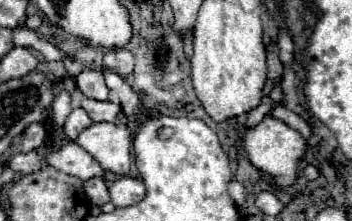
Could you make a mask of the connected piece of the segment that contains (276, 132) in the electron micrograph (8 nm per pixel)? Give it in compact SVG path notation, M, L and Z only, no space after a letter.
M268 115L256 127L252 127L244 133L244 149L246 149L252 165L258 167L260 171L268 173L270 177L274 177L274 183L278 187L290 187L298 177L300 161L304 159L304 153L306 153L306 141L302 139L302 135L296 129L292 129L286 123Z

